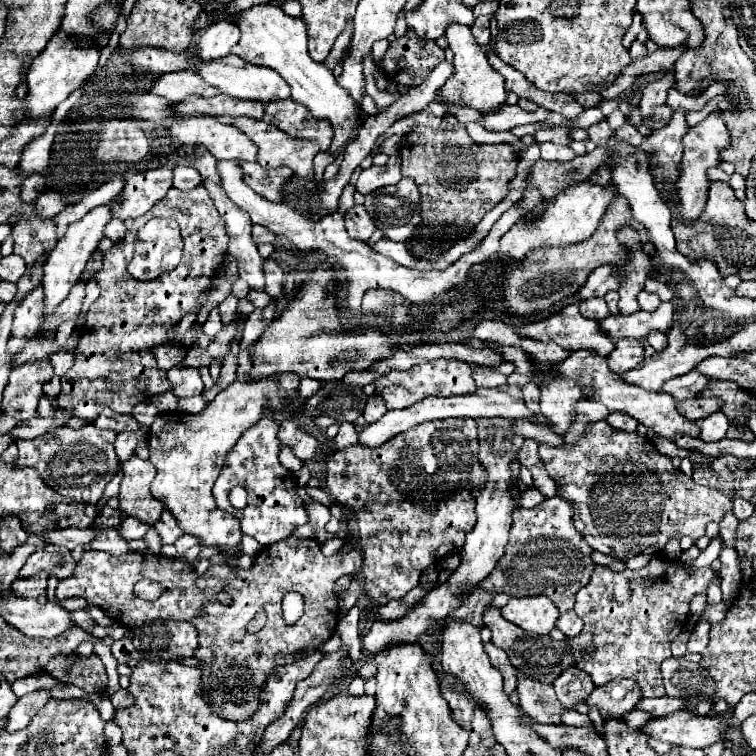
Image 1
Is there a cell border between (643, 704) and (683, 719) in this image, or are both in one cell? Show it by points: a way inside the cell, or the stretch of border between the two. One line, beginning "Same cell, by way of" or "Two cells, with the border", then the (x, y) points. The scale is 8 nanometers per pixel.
Two cells, with the border (651, 717), (659, 718), (662, 716), (667, 716), (672, 712), (677, 712), (678, 710), (683, 710), (688, 707)

